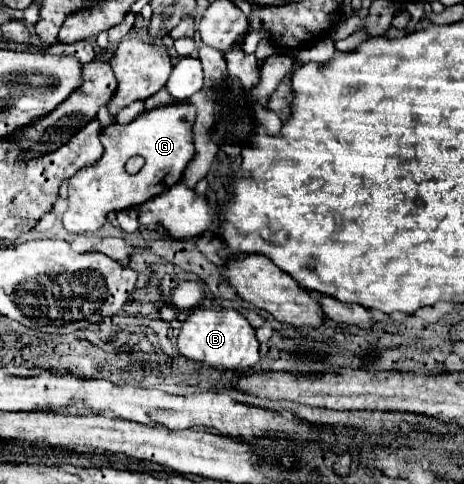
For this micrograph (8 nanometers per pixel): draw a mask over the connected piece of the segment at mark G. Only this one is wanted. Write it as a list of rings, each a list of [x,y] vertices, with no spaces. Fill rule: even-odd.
[[[174,103],[144,111],[128,125],[114,123],[104,127],[100,133],[100,141],[104,145],[102,159],[68,181],[68,211],[64,213],[64,227],[72,233],[92,233],[104,225],[110,211],[142,205],[144,199],[156,197],[166,191],[166,187],[176,185],[182,179],[182,171],[194,157],[192,125],[195,119],[193,105]],[[132,155],[142,155],[146,159],[138,175],[130,175],[124,169]]]

